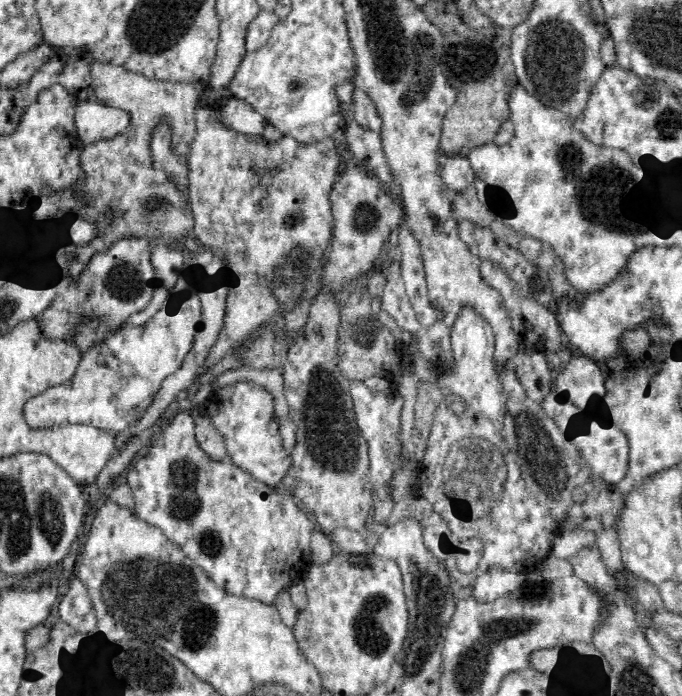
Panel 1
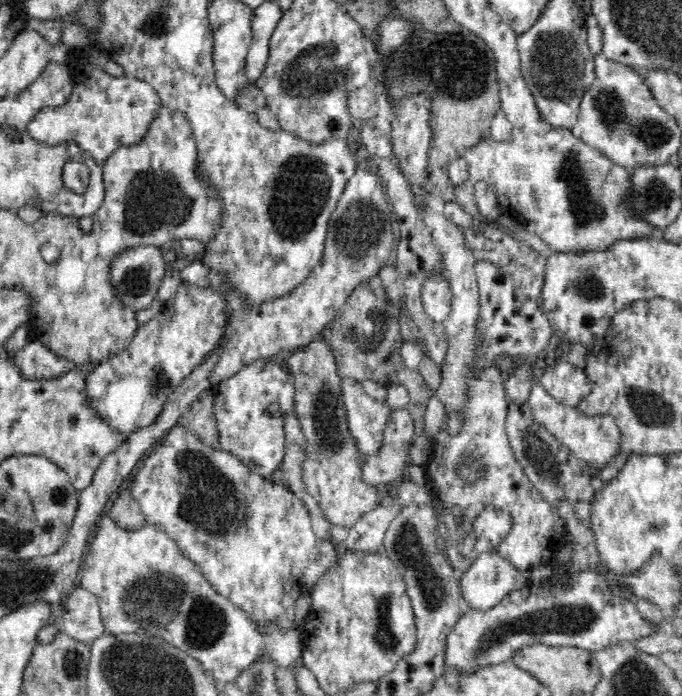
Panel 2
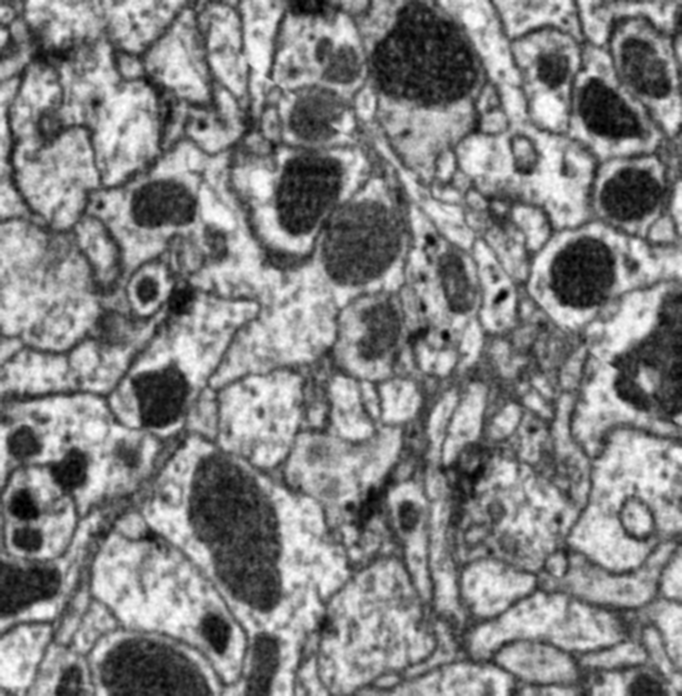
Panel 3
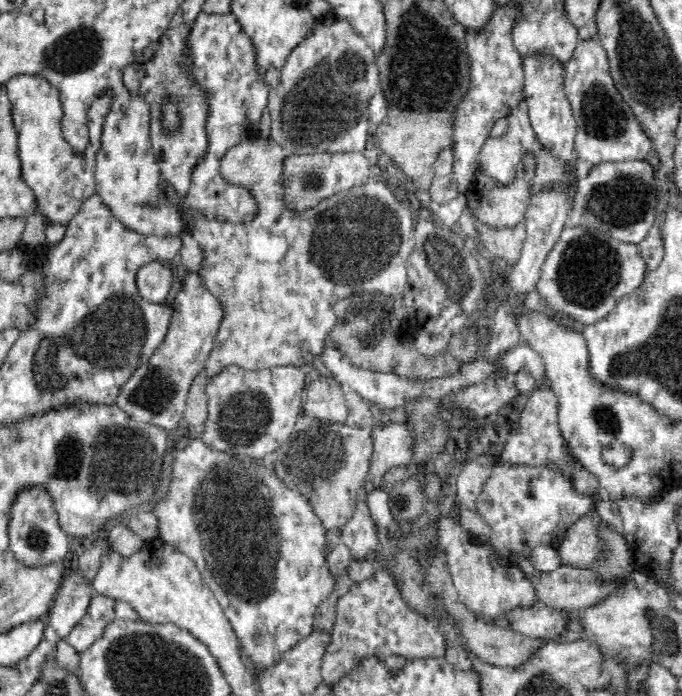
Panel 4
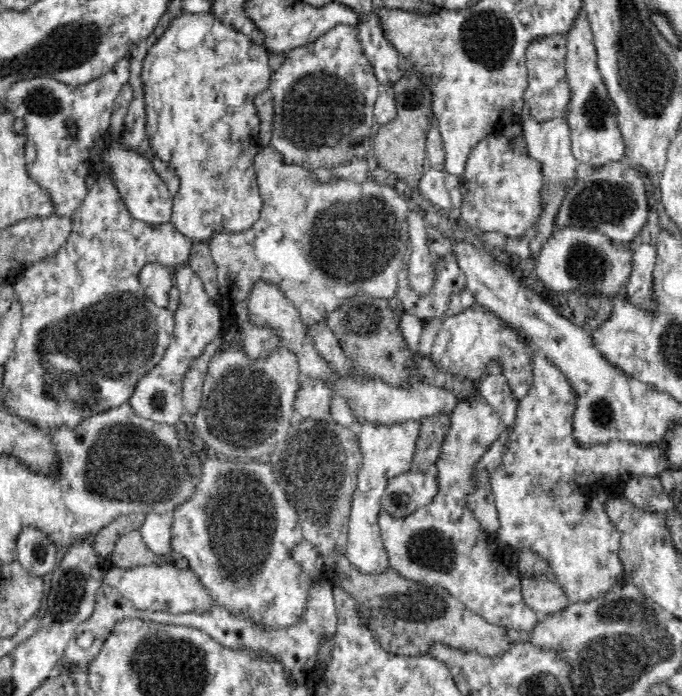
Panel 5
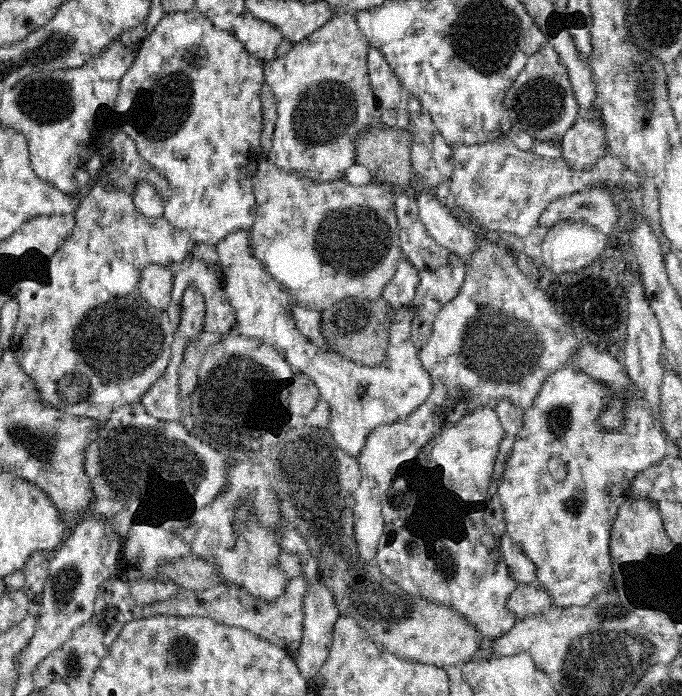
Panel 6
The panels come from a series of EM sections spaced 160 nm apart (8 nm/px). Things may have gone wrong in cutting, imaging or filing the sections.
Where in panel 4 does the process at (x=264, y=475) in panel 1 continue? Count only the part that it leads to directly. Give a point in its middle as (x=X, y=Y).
(x=244, y=405)

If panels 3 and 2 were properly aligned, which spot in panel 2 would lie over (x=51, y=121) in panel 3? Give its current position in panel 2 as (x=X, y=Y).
(x=46, y=116)

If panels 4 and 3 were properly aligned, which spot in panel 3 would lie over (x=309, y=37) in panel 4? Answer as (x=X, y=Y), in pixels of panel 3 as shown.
(x=304, y=32)

